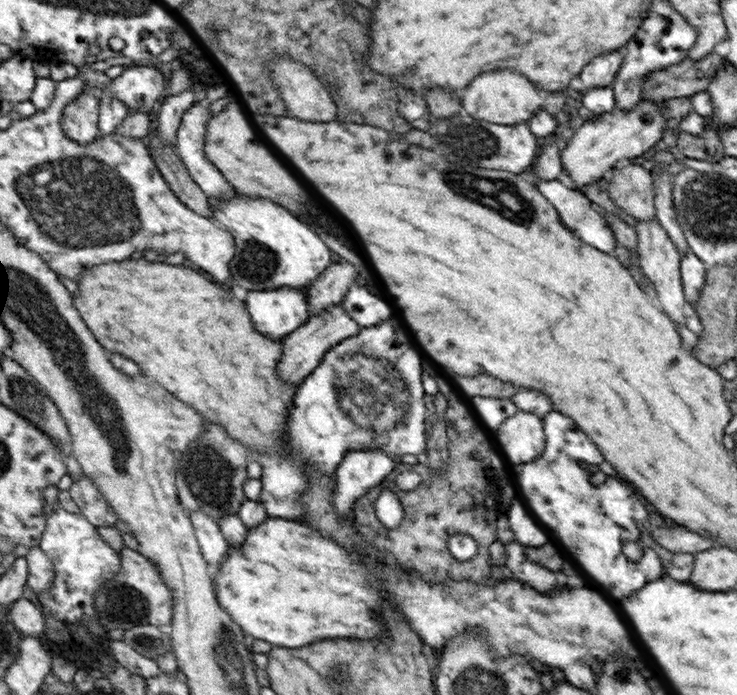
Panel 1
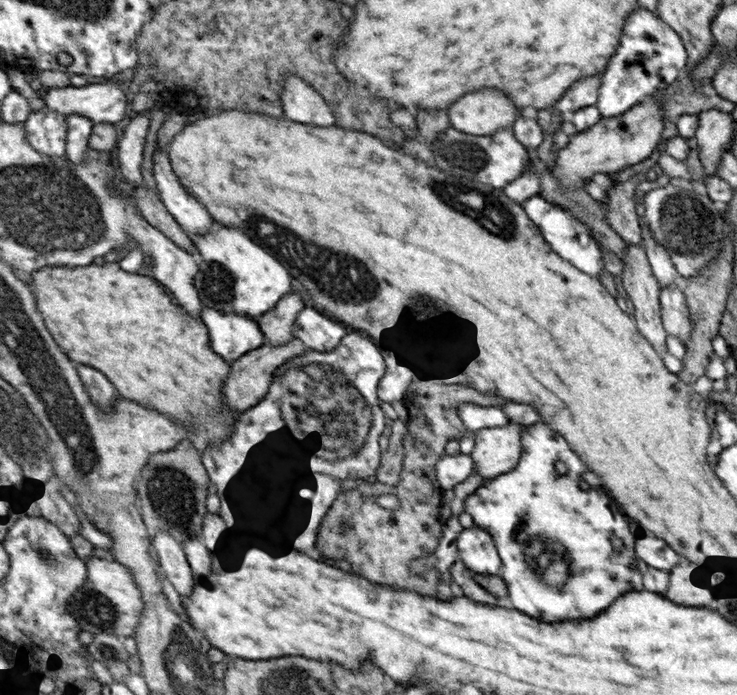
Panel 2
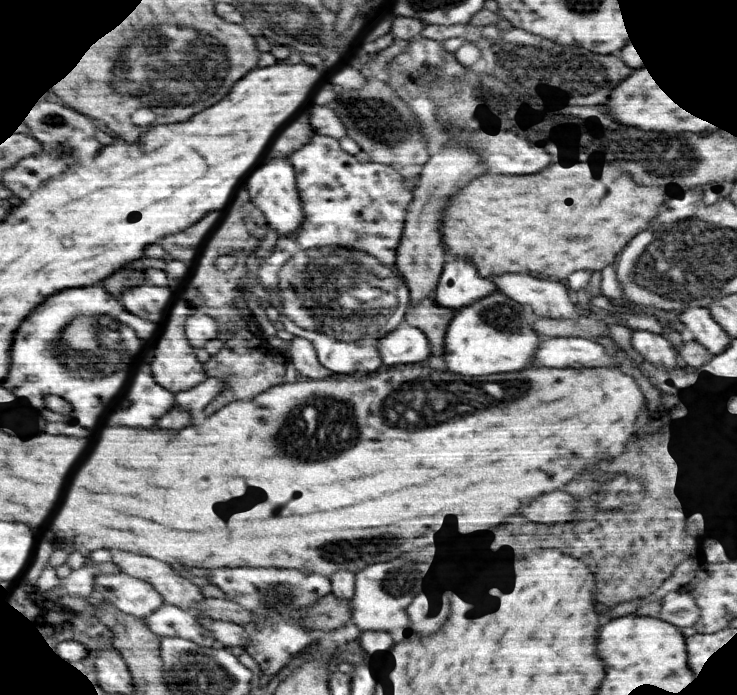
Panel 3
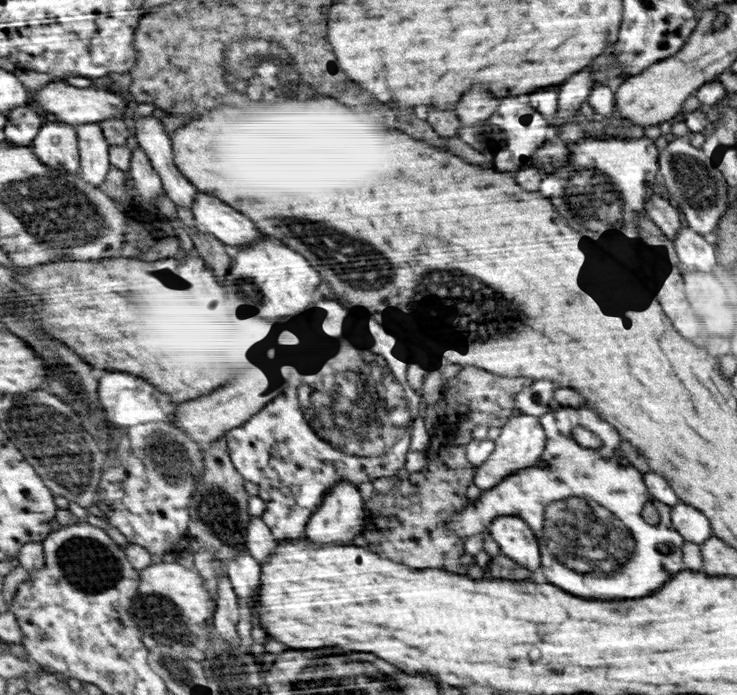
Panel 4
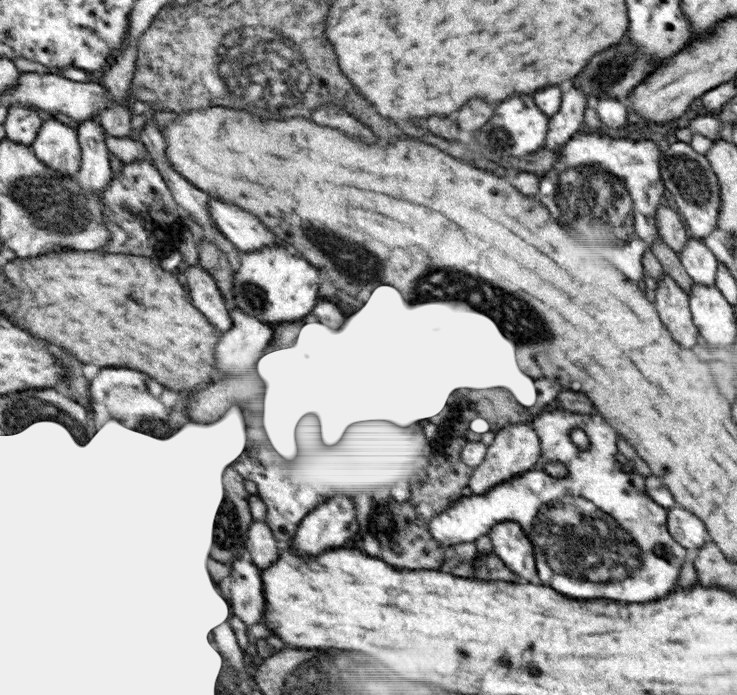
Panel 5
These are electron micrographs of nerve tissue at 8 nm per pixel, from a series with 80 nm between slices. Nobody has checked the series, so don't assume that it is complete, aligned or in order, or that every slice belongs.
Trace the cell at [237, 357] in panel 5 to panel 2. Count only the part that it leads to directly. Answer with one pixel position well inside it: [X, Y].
[235, 336]

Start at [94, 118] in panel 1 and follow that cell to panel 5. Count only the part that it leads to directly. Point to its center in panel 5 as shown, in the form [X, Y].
[60, 146]

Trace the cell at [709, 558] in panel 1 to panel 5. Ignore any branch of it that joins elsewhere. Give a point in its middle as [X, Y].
[713, 570]

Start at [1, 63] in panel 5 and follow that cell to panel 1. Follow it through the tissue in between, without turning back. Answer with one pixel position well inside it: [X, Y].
[17, 78]

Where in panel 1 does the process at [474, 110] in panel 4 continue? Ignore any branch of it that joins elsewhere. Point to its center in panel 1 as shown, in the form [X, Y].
[506, 97]

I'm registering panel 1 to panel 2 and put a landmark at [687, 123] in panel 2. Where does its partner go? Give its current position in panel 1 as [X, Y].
[703, 101]

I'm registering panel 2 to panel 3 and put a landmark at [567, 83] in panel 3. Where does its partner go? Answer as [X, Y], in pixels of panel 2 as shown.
[13, 412]

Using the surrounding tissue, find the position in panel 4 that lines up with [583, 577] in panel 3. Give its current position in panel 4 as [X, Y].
[343, 29]

